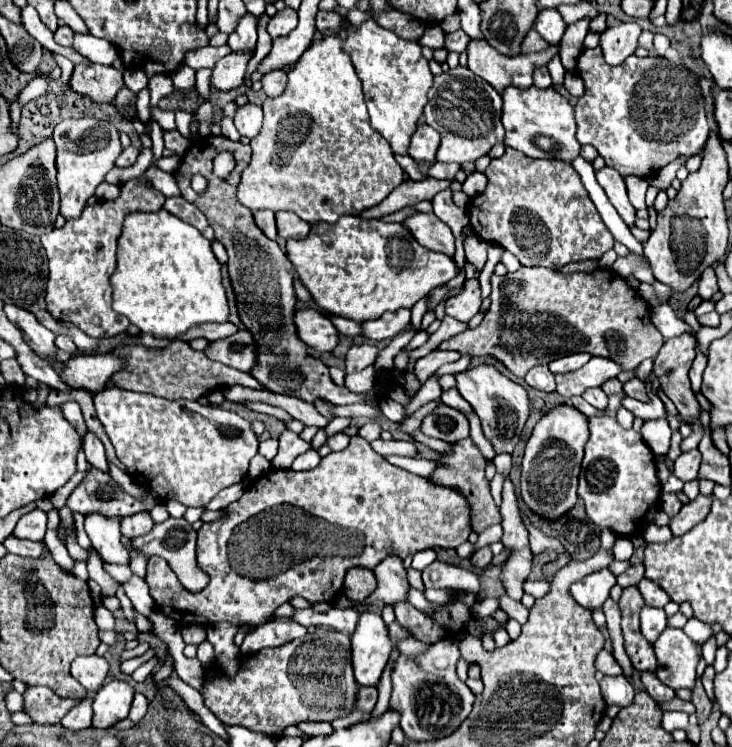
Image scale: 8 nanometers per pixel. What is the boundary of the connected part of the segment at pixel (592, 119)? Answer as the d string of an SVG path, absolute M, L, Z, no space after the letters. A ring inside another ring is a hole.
M593 48L579 54L577 74L585 82L585 94L575 104L575 136L581 144L591 144L621 176L649 178L679 156L703 152L709 124L699 78L689 68L659 56L629 56L621 66L609 66L601 50Z

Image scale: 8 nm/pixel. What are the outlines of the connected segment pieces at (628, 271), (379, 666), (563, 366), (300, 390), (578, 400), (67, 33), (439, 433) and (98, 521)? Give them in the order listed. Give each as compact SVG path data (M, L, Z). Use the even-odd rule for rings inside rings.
M629 254L625 258L617 258L613 264L613 270L623 278L631 276L635 268L649 268L649 262L645 258L637 258L635 254Z
M363 612L351 636L353 670L361 686L379 686L381 674L391 656L391 640L385 622L373 612Z
M579 352L579 354L571 354L571 356L565 356L565 358L557 358L555 362L549 364L549 370L553 374L561 374L561 372L573 372L573 370L579 370L581 366L585 366L585 362L591 358L591 354L585 354L585 352Z
M207 136L199 138L199 152L193 152L193 156L187 156L187 162L181 162L179 168L173 172L177 186L181 190L181 196L195 204L209 220L211 228L215 230L217 240L225 246L229 254L229 278L231 286L235 290L237 298L237 310L239 318L245 326L247 332L251 332L255 348L257 348L257 362L255 370L251 370L251 376L267 390L273 394L285 394L285 396L295 396L303 402L331 402L331 404L353 404L353 402L363 402L365 394L351 394L345 386L335 386L329 378L327 366L311 358L307 352L307 346L299 340L297 328L293 322L295 316L295 270L289 258L281 252L277 242L269 240L253 222L251 210L247 210L239 200L235 198L235 190L239 184L239 178L243 170L247 168L251 158L251 146L243 146L241 142L233 142L225 136ZM221 150L231 150L235 154L237 166L227 178L217 178L213 174L213 158ZM193 174L203 174L209 180L209 188L205 194L197 194L191 188L191 176Z
M575 396L575 398L571 398L571 406L575 406L581 414L585 414L585 416L591 416L591 414L601 414L601 410L595 410L595 408L591 408L591 404L587 404L581 396Z
M59 26L55 32L55 42L59 46L71 46L73 42L73 30L69 26Z
M441 404L423 418L421 432L445 442L457 442L469 436L469 422L463 412Z
M99 513L85 516L84 529L103 560L113 564L129 564L129 552L121 544L118 517L106 517Z

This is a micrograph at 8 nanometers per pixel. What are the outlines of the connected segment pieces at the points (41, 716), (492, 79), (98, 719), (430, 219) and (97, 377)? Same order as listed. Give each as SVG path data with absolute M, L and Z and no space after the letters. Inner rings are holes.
M31 686L23 698L27 714L37 724L59 724L61 718L81 702L77 698L61 698L47 686Z
M471 40L467 44L469 70L479 78L487 80L495 90L503 92L507 86L527 88L531 86L531 74L537 66L547 66L555 56L555 50L561 50L559 44L549 46L543 52L535 54L519 54L519 56L503 56L485 40Z
M123 680L107 682L93 700L93 728L111 728L129 716L133 688Z
M433 212L429 214L413 214L409 218L403 220L403 226L407 226L407 230L411 230L413 238L435 252L443 252L447 256L455 254L455 238L451 234L451 228L441 222Z
M115 354L103 356L77 356L67 362L67 370L59 374L59 378L73 390L87 390L91 394L103 390L105 382L119 370L123 362L115 358Z

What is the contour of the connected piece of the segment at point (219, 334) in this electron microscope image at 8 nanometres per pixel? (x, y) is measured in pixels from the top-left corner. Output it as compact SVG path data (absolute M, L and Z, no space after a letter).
M207 322L207 326L195 326L195 330L187 330L187 334L183 334L183 338L177 338L177 340L195 340L195 338L205 338L205 340L219 340L219 338L225 338L229 334L235 334L237 332L237 326L229 324L229 322L223 322L223 324L217 324L217 322Z

